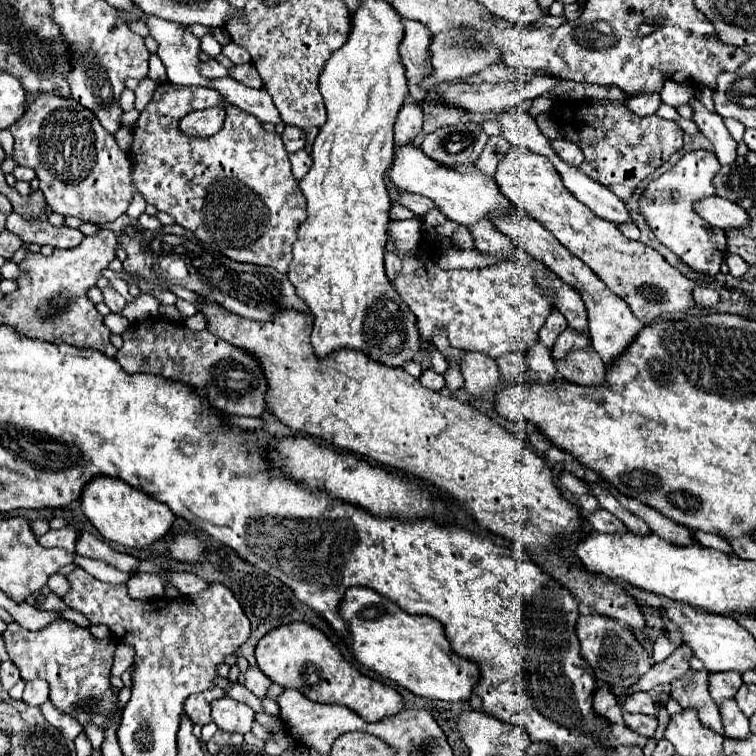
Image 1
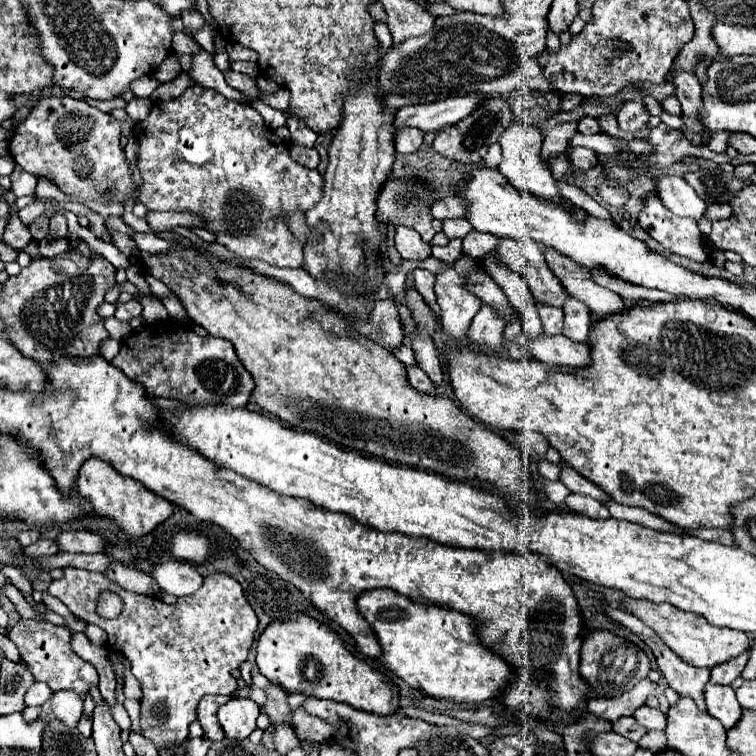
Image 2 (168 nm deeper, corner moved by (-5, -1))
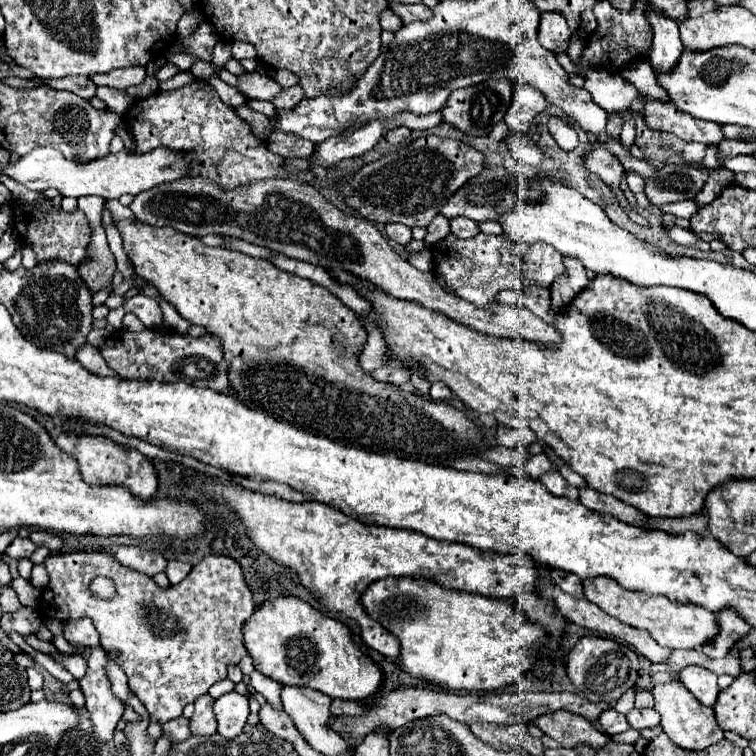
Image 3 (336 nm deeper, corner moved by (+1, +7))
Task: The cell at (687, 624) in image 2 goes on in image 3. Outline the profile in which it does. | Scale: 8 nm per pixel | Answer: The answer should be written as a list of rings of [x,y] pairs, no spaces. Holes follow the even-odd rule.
[[[604,576],[588,578],[588,580],[584,580],[584,590],[586,590],[586,598],[590,602],[594,602],[596,606],[600,606],[604,612],[618,618],[624,624],[630,624],[640,630],[648,630],[658,644],[662,644],[670,650],[702,648],[704,644],[714,640],[714,636],[718,636],[718,632],[720,632],[718,618],[712,612],[706,612],[702,606],[676,604],[676,602],[668,600],[666,596],[648,596],[642,592],[632,592],[632,590],[622,588],[612,578],[604,578]]]

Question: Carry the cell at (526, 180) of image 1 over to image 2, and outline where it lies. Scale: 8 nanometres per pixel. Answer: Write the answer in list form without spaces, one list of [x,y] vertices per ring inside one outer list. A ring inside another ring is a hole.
[[[514,120],[504,134],[500,136],[500,146],[502,146],[502,162],[498,166],[498,170],[510,180],[510,184],[514,184],[516,188],[522,188],[526,192],[536,194],[538,198],[550,198],[550,200],[558,200],[562,198],[558,194],[558,188],[554,184],[554,178],[550,174],[550,170],[540,162],[540,146],[542,146],[542,132],[526,122]]]

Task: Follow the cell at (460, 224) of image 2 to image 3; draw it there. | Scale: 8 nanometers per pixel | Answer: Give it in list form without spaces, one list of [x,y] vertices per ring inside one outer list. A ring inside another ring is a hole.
[[[452,218],[450,230],[458,238],[472,238],[478,234],[478,222],[474,222],[470,218]]]

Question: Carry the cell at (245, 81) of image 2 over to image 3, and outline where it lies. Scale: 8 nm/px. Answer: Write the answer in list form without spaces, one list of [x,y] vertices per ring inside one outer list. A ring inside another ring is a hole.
[[[258,72],[240,74],[236,88],[246,98],[256,98],[256,100],[270,100],[272,96],[282,92],[282,88],[270,76],[264,76]]]

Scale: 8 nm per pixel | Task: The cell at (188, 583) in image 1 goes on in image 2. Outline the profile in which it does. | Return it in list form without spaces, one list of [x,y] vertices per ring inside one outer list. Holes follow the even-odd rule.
[[[178,560],[156,564],[152,570],[152,578],[160,586],[160,590],[174,594],[178,598],[194,594],[202,584],[202,576],[188,562]]]

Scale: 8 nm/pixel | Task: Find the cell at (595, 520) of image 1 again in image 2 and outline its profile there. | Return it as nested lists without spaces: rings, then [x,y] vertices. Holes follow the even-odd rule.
[[[568,494],[566,498],[566,506],[574,512],[580,512],[580,514],[586,514],[590,518],[608,518],[608,508],[602,506],[598,500],[590,498],[590,496],[584,496],[584,494]]]

